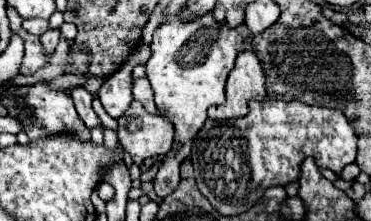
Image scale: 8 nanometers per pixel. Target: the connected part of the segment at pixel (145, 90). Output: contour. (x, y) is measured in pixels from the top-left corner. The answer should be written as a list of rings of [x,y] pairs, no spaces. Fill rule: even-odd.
[[[143,77],[143,79],[133,79],[133,97],[135,97],[137,101],[141,101],[143,107],[145,107],[147,111],[151,111],[153,115],[159,113],[157,107],[155,107],[155,103],[153,103],[153,89],[151,89],[149,79],[145,79],[145,77]]]

